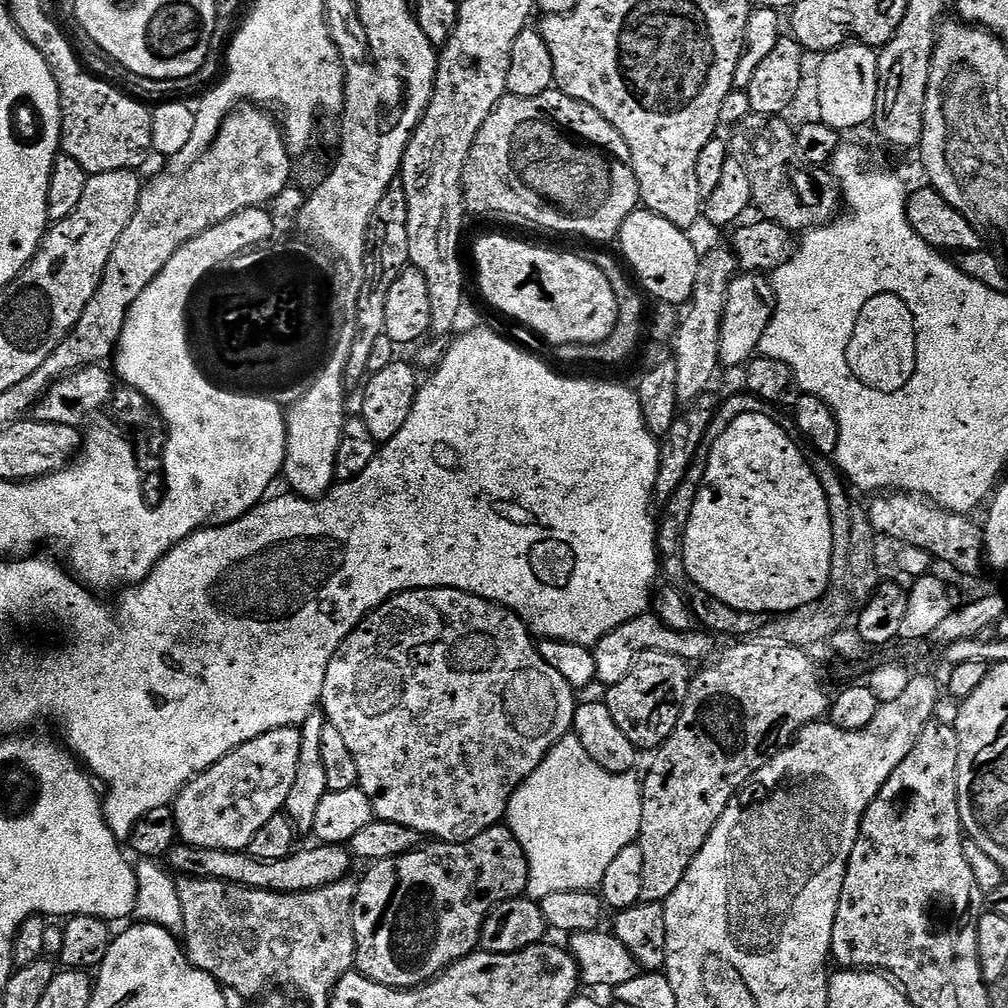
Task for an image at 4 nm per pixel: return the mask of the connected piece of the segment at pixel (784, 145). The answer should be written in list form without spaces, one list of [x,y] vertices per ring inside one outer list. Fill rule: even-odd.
[[[749,114],[736,125],[730,136],[731,155],[742,162],[750,174],[755,211],[760,211],[759,215],[765,220],[786,226],[793,234],[803,234],[832,223],[842,212],[840,185],[835,176],[824,166],[797,166],[793,141],[764,136],[764,124],[765,117]]]

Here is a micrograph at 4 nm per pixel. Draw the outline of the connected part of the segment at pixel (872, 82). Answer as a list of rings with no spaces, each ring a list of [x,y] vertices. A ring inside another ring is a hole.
[[[849,42],[823,57],[816,72],[816,100],[820,103],[819,119],[837,130],[860,128],[876,115],[878,102],[878,56],[867,44]]]

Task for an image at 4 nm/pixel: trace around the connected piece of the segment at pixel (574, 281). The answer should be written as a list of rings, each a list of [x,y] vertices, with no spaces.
[[[484,236],[476,244],[476,272],[480,275],[480,292],[500,312],[512,320],[525,324],[532,332],[545,336],[552,346],[562,344],[601,344],[610,338],[618,322],[618,302],[614,290],[592,264],[591,259],[571,256],[568,252],[551,252],[548,248],[535,248],[508,236]]]

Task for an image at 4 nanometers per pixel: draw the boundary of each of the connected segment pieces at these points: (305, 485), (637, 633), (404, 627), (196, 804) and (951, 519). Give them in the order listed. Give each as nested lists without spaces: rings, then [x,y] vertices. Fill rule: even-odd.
[[[348,328],[348,332],[344,332],[344,344],[340,344],[340,352],[333,352],[327,357],[324,369],[315,373],[304,397],[286,412],[288,452],[284,456],[282,476],[288,479],[292,487],[289,489],[304,500],[318,500],[321,496],[327,496],[337,483],[338,442],[342,442],[344,421],[350,412],[350,392],[344,387],[344,375],[350,358],[350,346],[355,337],[355,328]]]
[[[645,614],[633,620],[627,620],[622,626],[618,626],[610,634],[603,636],[594,646],[596,679],[601,685],[604,683],[604,686],[622,682],[630,674],[635,660],[644,651],[661,651],[662,654],[676,655],[687,662],[700,660],[703,656],[711,657],[713,653],[711,654],[712,644],[707,640],[709,637],[703,631],[700,631],[701,633],[696,631],[679,632],[674,630],[670,626],[666,626],[656,614]]]
[[[412,588],[409,592],[400,592],[396,596],[392,596],[375,608],[372,613],[367,616],[358,627],[349,634],[346,642],[342,642],[342,646],[334,654],[334,658],[330,662],[330,666],[326,670],[326,682],[322,686],[322,694],[320,695],[320,704],[322,711],[326,717],[327,723],[333,724],[342,734],[342,739],[346,741],[346,746],[350,750],[350,754],[354,754],[354,762],[358,762],[358,787],[366,794],[366,798],[372,800],[372,810],[375,819],[385,820],[386,822],[394,822],[403,828],[413,828],[414,831],[423,834],[425,837],[431,838],[436,842],[447,842],[450,844],[461,844],[467,840],[478,838],[478,834],[482,834],[486,830],[497,827],[508,815],[508,803],[514,794],[514,790],[518,790],[518,786],[526,778],[530,778],[530,774],[534,774],[534,770],[538,770],[538,766],[542,762],[542,758],[546,758],[546,754],[561,738],[569,735],[573,731],[572,723],[576,717],[576,709],[578,707],[577,693],[568,685],[566,678],[562,678],[562,674],[558,674],[558,670],[554,670],[554,666],[550,666],[540,657],[540,649],[534,643],[533,633],[527,624],[512,611],[511,608],[505,608],[502,604],[494,604],[491,600],[483,600],[469,592],[463,592],[457,588]]]
[[[299,727],[279,728],[238,746],[238,750],[226,754],[226,758],[222,758],[205,772],[199,772],[174,801],[179,839],[185,844],[206,850],[245,851],[254,834],[258,834],[258,830],[262,830],[262,826],[266,826],[270,818],[284,812],[284,803],[294,786],[294,774],[298,774],[298,754],[301,751],[302,734]]]
[[[889,493],[873,497],[870,508],[866,510],[868,520],[875,531],[898,541],[898,544],[920,548],[928,552],[937,561],[944,561],[950,564],[956,571],[966,576],[976,576],[982,566],[986,564],[986,553],[984,551],[984,539],[982,530],[978,524],[974,524],[971,517],[965,513],[947,511],[939,504],[934,504],[925,497],[917,496],[915,493]]]

